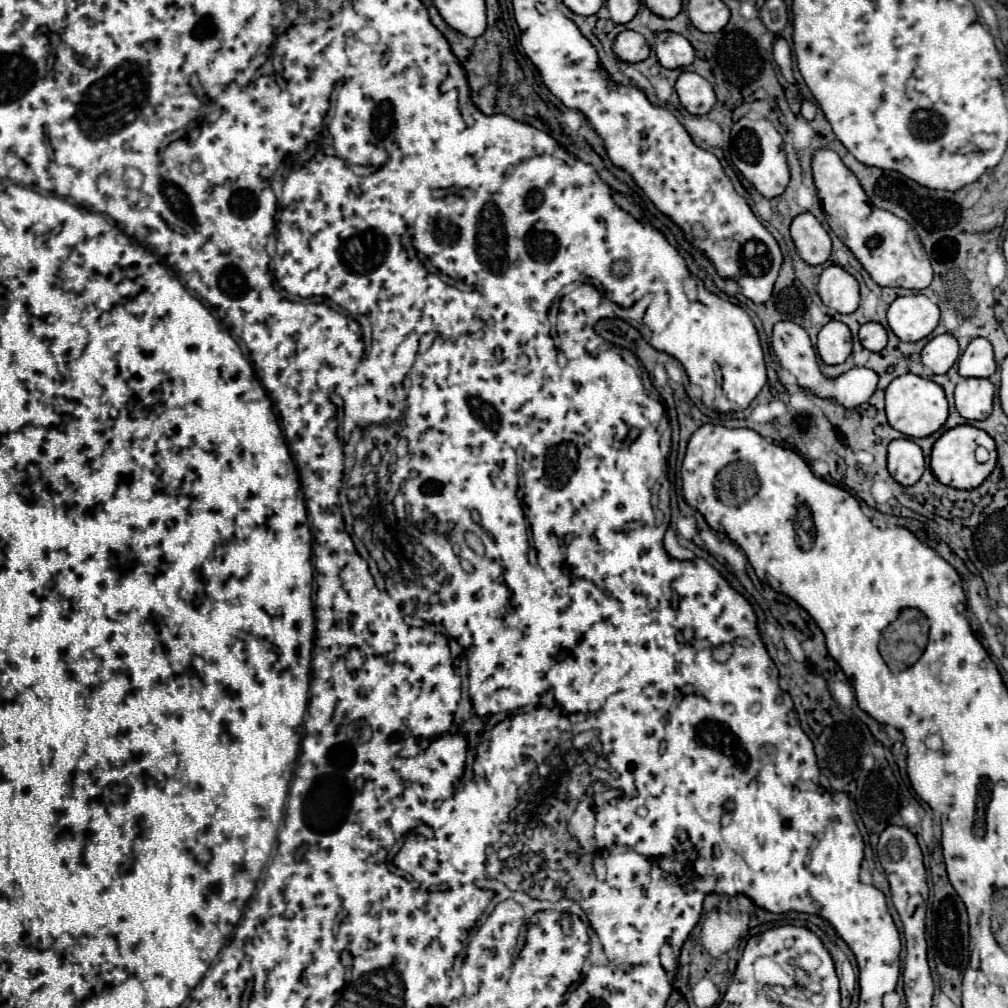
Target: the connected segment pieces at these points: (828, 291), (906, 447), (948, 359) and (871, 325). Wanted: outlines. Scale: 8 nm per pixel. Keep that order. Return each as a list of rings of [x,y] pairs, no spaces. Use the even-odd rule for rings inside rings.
[[[842,266],[824,268],[816,288],[822,302],[840,314],[852,314],[858,308],[860,302],[858,280],[852,274],[848,274]]]
[[[894,440],[888,446],[888,470],[902,486],[912,486],[924,472],[924,454],[912,440]]]
[[[952,334],[934,336],[922,350],[922,364],[930,368],[934,374],[946,374],[950,366],[958,360],[960,350],[958,342]]]
[[[866,322],[860,328],[860,342],[862,342],[862,346],[866,350],[880,352],[886,346],[888,336],[886,336],[886,330],[882,328],[882,324],[878,324],[878,322]]]

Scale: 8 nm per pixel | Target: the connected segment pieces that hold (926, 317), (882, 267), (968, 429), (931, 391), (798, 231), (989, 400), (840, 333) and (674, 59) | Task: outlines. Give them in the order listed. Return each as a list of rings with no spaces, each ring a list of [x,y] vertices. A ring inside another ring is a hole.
[[[922,294],[900,296],[888,308],[888,324],[904,342],[918,342],[926,338],[938,326],[938,320],[938,306]]]
[[[818,150],[812,160],[812,172],[828,226],[852,250],[876,284],[922,290],[932,282],[932,266],[916,230],[892,212],[872,206],[858,178],[834,150]]]
[[[962,424],[962,426],[956,426],[948,432],[944,432],[934,448],[932,448],[932,460],[930,460],[930,466],[932,466],[932,472],[934,476],[946,484],[946,486],[952,486],[952,488],[962,488],[962,490],[974,490],[978,488],[988,476],[990,472],[994,470],[996,466],[996,460],[998,460],[998,454],[996,454],[996,442],[990,434],[986,434],[984,430],[980,428],[974,428],[974,426],[968,426],[968,424]],[[978,446],[984,446],[988,450],[992,450],[992,456],[990,456],[990,462],[986,464],[980,464],[976,462],[974,458],[974,452]]]
[[[908,372],[892,380],[892,384],[886,388],[886,416],[890,426],[898,432],[910,438],[924,438],[938,432],[948,420],[948,400],[942,386]]]
[[[804,212],[804,214],[796,216],[792,220],[790,234],[792,234],[792,240],[804,262],[818,266],[830,258],[830,250],[832,250],[830,236],[824,230],[824,226],[816,220],[814,214]]]
[[[962,378],[954,398],[960,416],[966,420],[984,420],[992,412],[994,384],[988,378]]]
[[[830,320],[818,332],[818,352],[826,364],[842,364],[852,352],[852,332],[844,322]]]
[[[662,32],[656,36],[656,56],[664,68],[684,68],[696,58],[692,44],[682,34]]]

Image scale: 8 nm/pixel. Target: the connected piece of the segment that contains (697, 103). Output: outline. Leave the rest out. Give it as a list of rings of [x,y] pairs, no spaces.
[[[682,72],[676,82],[676,92],[680,96],[682,106],[690,114],[704,116],[710,112],[710,108],[716,102],[716,94],[714,94],[712,84],[708,84],[708,80],[704,80],[696,72]]]

